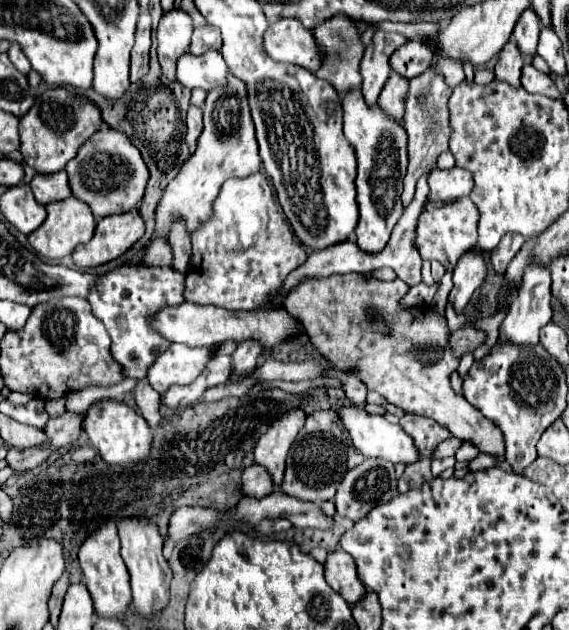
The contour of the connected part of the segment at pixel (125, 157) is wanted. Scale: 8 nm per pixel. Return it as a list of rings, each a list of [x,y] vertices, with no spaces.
[[[112,128],[98,130],[78,150],[76,158],[66,164],[66,172],[70,178],[72,194],[90,206],[96,220],[136,208],[146,192],[146,184],[150,178],[140,150],[128,140],[126,134]]]

